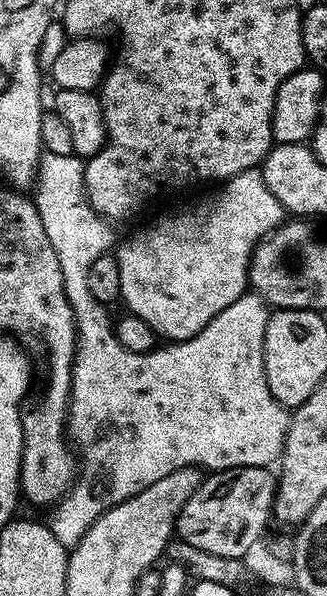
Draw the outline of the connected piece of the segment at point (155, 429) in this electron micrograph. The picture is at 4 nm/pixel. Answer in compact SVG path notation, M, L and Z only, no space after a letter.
M44 152L39 159L39 172L35 178L33 186L33 200L37 211L41 215L41 223L45 223L45 235L49 235L49 243L53 243L53 251L57 251L57 263L61 263L61 275L65 283L65 295L69 299L69 307L73 307L73 319L75 320L75 366L71 372L71 404L69 406L69 437L73 442L73 448L77 454L77 476L74 485L71 486L70 493L67 493L50 510L51 521L49 528L57 539L57 543L64 545L68 551L74 549L77 542L83 538L85 531L100 517L105 511L109 511L114 505L121 504L125 499L137 495L141 490L148 489L158 479L163 479L166 475L176 474L181 469L196 467L205 471L218 471L220 469L238 469L241 466L261 466L266 468L271 462L275 462L282 456L284 447L284 437L287 434L287 427L290 421L288 410L283 408L279 401L273 399L272 392L269 391L268 380L265 379L264 369L264 335L269 316L269 306L258 293L248 291L242 293L225 311L221 311L209 322L198 335L185 341L170 342L156 346L149 353L134 353L129 351L118 341L113 328L113 317L110 317L108 306L102 305L89 291L87 276L89 267L93 259L97 259L107 250L112 248L111 229L104 218L99 216L99 212L87 202L87 192L83 186L84 158L74 155L53 155Z

